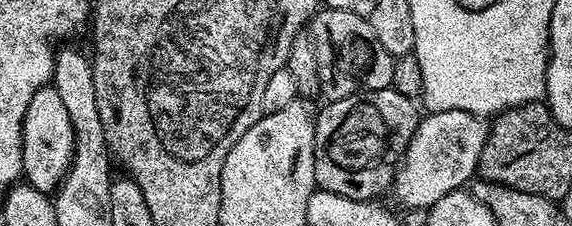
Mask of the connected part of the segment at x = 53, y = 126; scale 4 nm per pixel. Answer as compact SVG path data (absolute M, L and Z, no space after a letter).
M40 88L34 98L30 98L30 106L26 106L26 118L22 122L22 176L34 190L55 193L64 181L70 162L74 158L74 126L70 126L70 116L66 114L66 106L62 98L56 96L55 88Z

